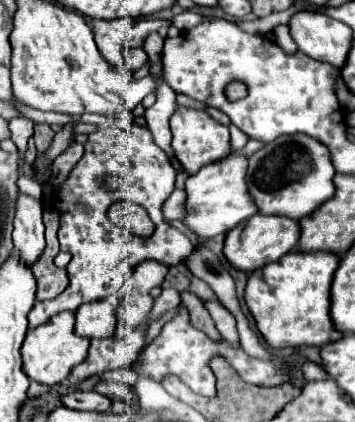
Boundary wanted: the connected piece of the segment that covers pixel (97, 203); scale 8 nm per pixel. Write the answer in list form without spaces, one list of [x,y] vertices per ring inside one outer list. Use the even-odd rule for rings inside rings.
[[[134,123],[129,130],[96,130],[88,136],[84,150],[86,152],[82,156],[82,162],[76,164],[76,168],[68,174],[68,178],[60,184],[56,192],[56,208],[60,212],[60,250],[72,254],[72,260],[68,264],[70,284],[66,292],[62,292],[62,296],[34,304],[28,314],[30,330],[44,324],[48,318],[62,310],[78,310],[80,304],[102,300],[118,292],[126,280],[126,268],[132,270],[142,260],[154,258],[164,262],[166,266],[174,266],[186,260],[188,254],[194,250],[192,242],[180,230],[172,228],[162,216],[162,202],[174,190],[176,168],[172,166],[166,152],[156,146],[148,126]],[[106,176],[118,176],[124,184],[118,190],[110,190],[102,184],[102,178]],[[120,200],[138,202],[148,210],[150,220],[156,226],[152,236],[134,236],[126,230],[120,230],[120,227],[108,220],[106,212],[110,204]]]

